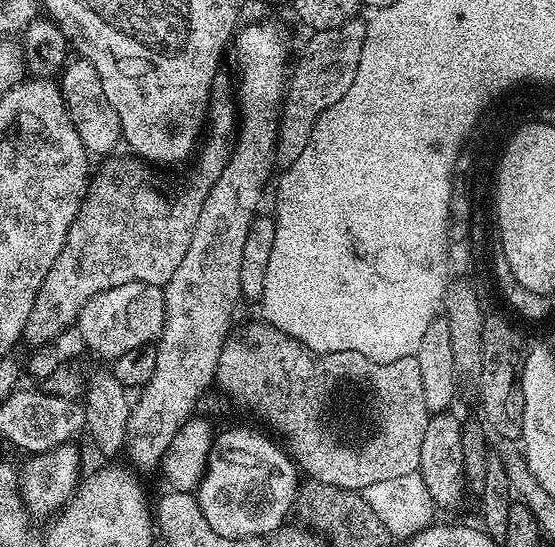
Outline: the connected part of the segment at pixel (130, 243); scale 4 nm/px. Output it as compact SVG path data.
M214 93L207 107L207 133L200 143L199 153L195 158L197 171L190 176L189 182L175 187L174 190L164 190L157 183L156 176L152 174L154 171L136 156L110 157L108 159L110 162L106 166L101 166L98 170L96 167L89 183L89 191L81 201L81 207L67 232L63 248L59 256L55 256L55 262L51 264L35 296L31 314L27 316L23 338L25 342L29 341L30 347L56 343L58 341L56 338L64 332L65 326L72 327L76 323L77 314L83 306L105 289L117 288L132 281L142 281L143 284L162 288L169 283L171 276L175 276L175 271L183 261L183 256L187 256L187 244L191 244L191 236L199 220L203 200L207 200L207 192L211 192L215 180L219 180L223 168L229 162L230 154L233 153L238 125L239 115L234 99L230 95L228 98L225 94Z

